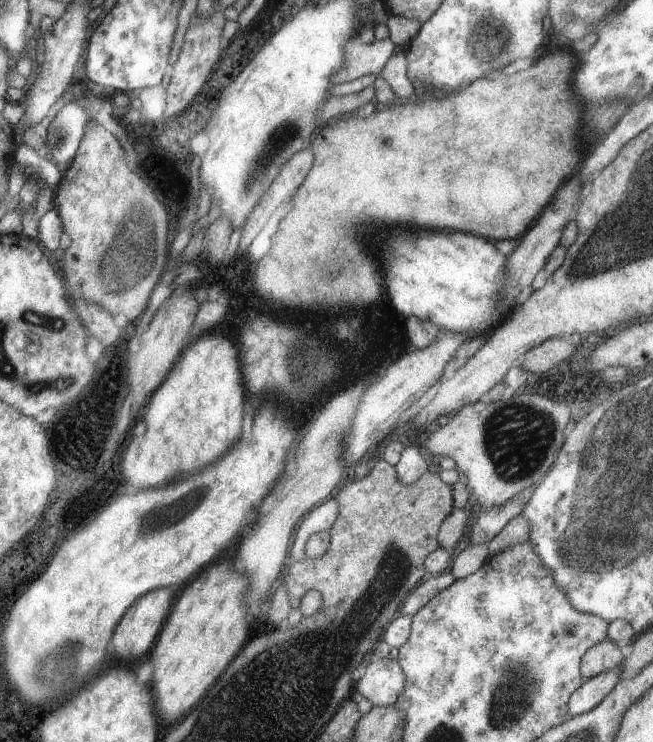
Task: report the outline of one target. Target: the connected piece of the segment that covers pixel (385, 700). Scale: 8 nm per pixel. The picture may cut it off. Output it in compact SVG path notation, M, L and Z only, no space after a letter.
M397 660L372 662L359 674L357 692L373 707L394 705L404 691L405 675Z

